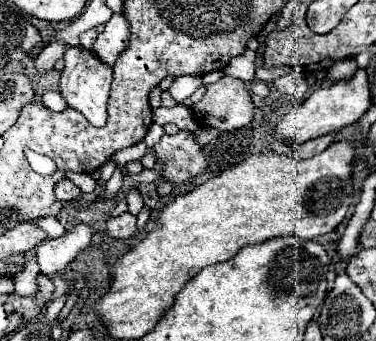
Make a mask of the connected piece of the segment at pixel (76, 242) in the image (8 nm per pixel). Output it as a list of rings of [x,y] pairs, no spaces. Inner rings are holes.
[[[79,223],[65,235],[43,241],[37,247],[37,261],[39,261],[41,273],[55,275],[55,273],[63,271],[71,261],[75,261],[77,253],[81,253],[83,249],[89,247],[91,237],[93,237],[93,227]]]

